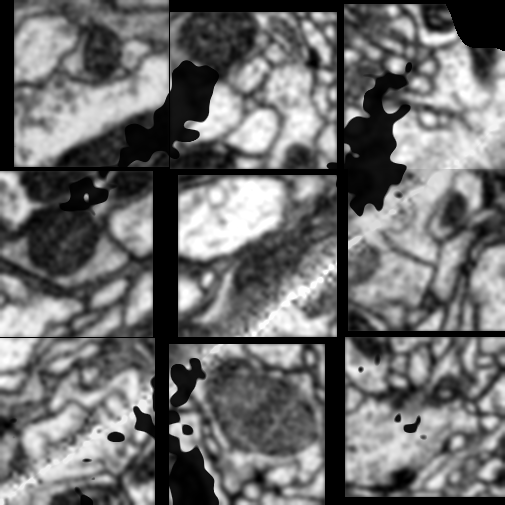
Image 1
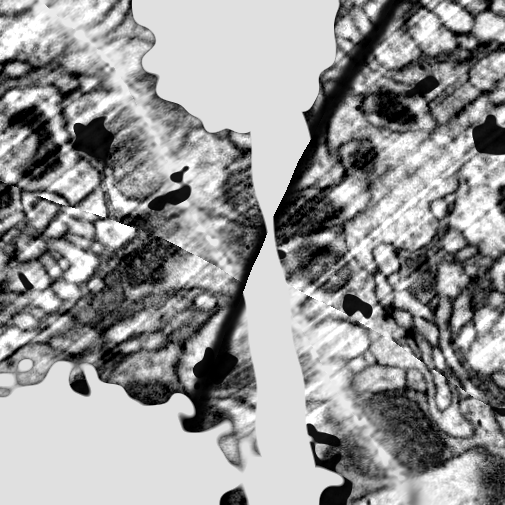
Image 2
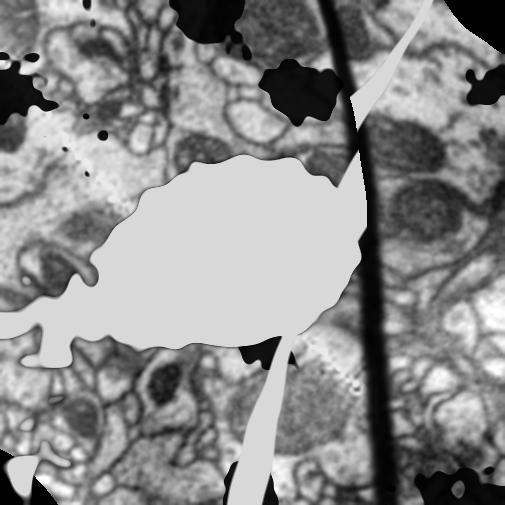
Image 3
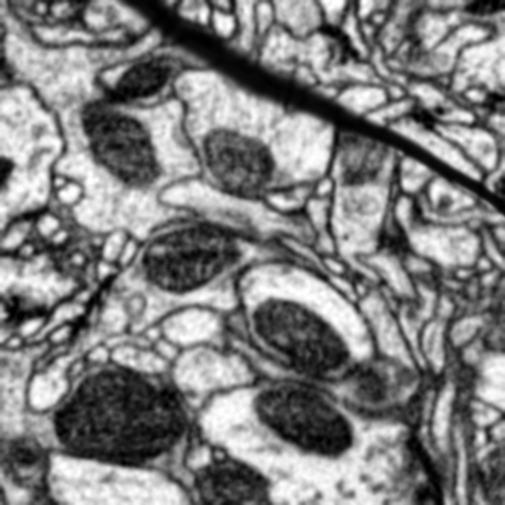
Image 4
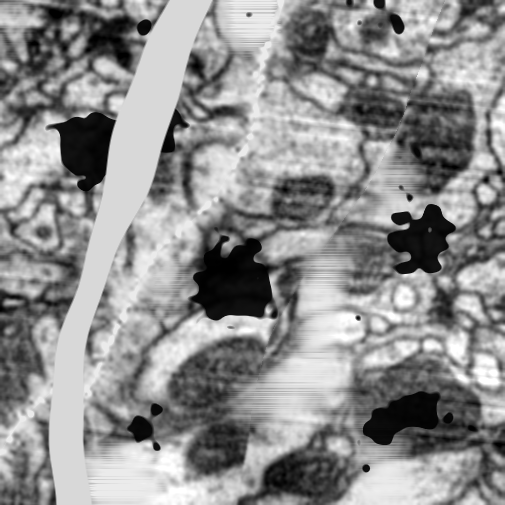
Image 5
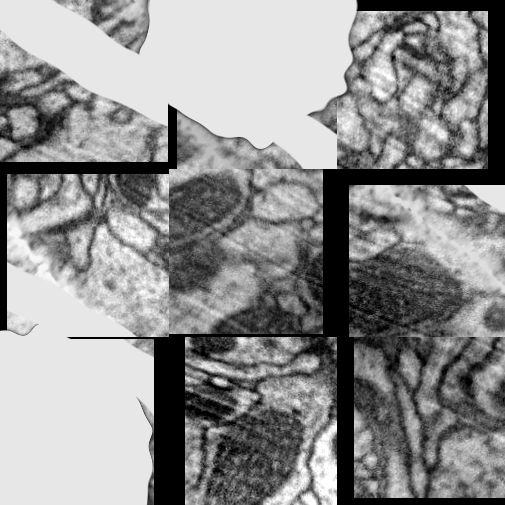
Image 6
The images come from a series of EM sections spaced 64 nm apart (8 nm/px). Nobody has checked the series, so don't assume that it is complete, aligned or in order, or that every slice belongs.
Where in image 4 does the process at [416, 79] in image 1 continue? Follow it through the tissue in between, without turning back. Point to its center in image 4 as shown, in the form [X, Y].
[47, 224]

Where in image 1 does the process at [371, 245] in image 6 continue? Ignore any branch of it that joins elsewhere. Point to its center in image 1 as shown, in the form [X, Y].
[253, 70]

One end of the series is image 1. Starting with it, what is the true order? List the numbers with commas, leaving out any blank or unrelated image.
1, 2, 3, 4, 5, 6

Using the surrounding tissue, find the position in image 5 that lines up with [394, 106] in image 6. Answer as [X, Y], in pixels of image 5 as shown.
[58, 259]

